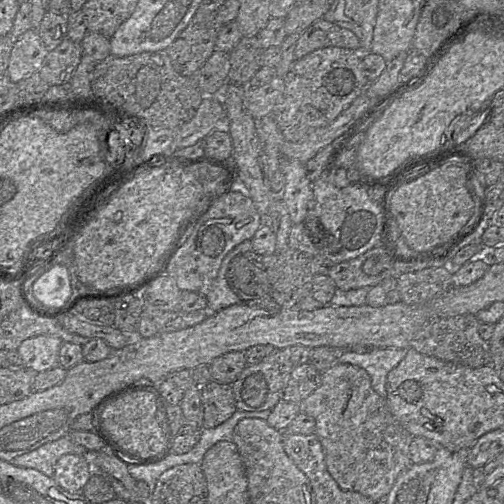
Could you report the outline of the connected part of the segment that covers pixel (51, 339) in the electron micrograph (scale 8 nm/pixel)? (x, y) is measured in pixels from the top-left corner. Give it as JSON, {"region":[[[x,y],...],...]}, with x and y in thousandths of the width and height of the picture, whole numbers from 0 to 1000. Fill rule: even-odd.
{"region":[[[77,665],[48,675],[34,698],[50,730],[65,740],[81,740],[117,722],[117,694],[125,681],[113,667]]]}

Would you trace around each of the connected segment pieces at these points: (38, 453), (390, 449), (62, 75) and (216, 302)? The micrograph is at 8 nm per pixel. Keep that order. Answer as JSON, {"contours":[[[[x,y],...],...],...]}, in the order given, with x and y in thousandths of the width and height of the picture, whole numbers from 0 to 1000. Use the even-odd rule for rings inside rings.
{"contours":[[[[127,865],[91,879],[58,899],[30,907],[22,919],[36,927],[75,933],[107,950],[111,919],[131,901],[177,907],[177,897],[169,887],[149,879],[137,865]]],[[[669,718],[643,736],[637,764],[595,800],[595,812],[623,829],[625,863],[639,881],[649,933],[685,974],[710,976],[742,996],[762,992],[790,944],[819,921],[812,907],[819,865],[784,831],[768,792],[738,770],[732,742],[714,728]]],[[[129,75],[115,93],[97,101],[83,125],[77,149],[97,171],[139,165],[161,117],[161,85]]],[[[488,476],[464,490],[440,516],[431,550],[409,583],[411,613],[417,621],[429,621],[454,607],[476,603],[474,591],[454,571],[446,548],[458,518],[468,508],[494,498],[500,498],[500,482],[498,476]]]]}

